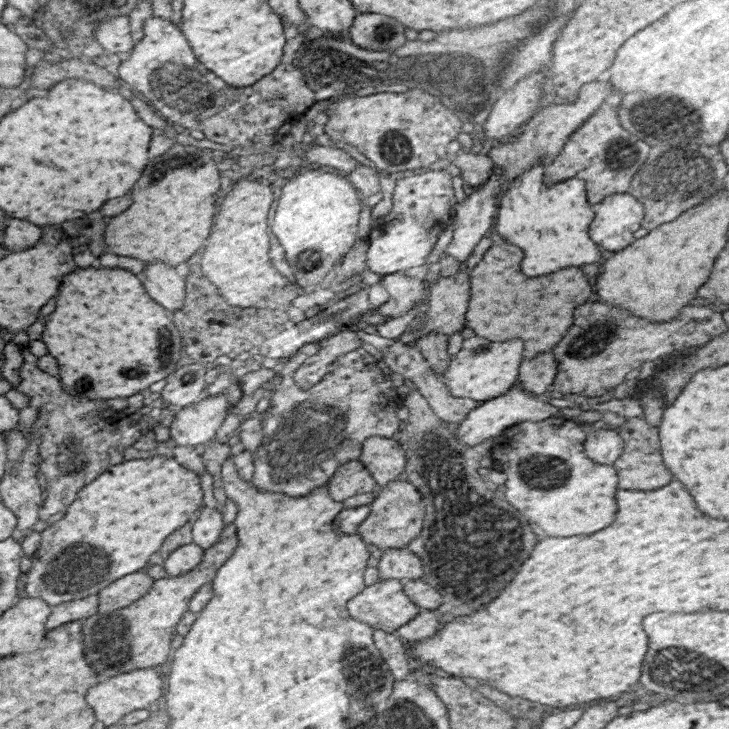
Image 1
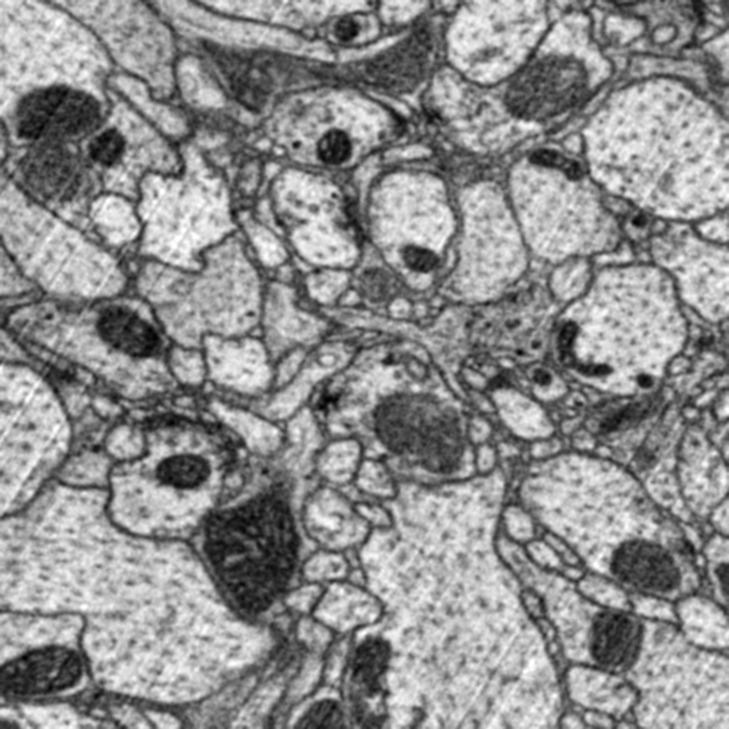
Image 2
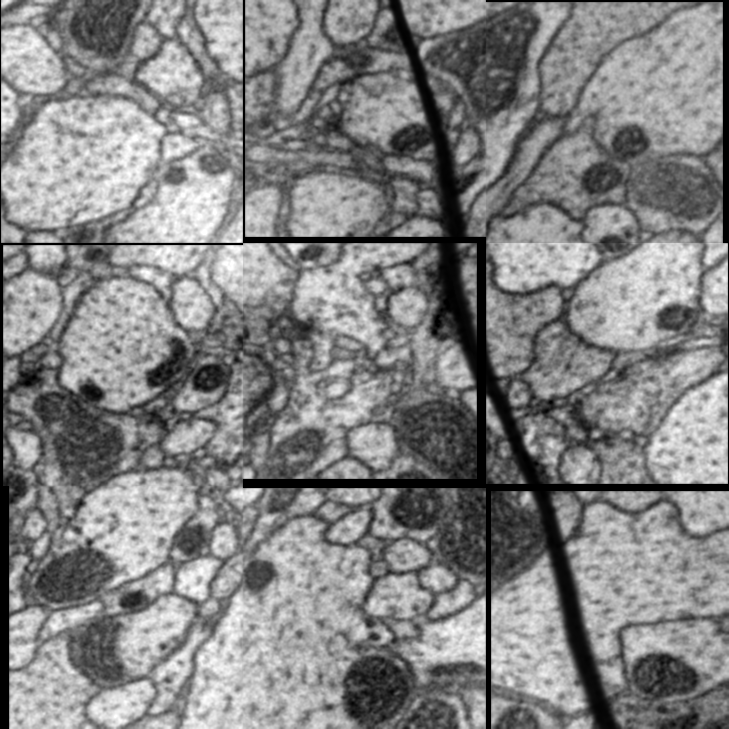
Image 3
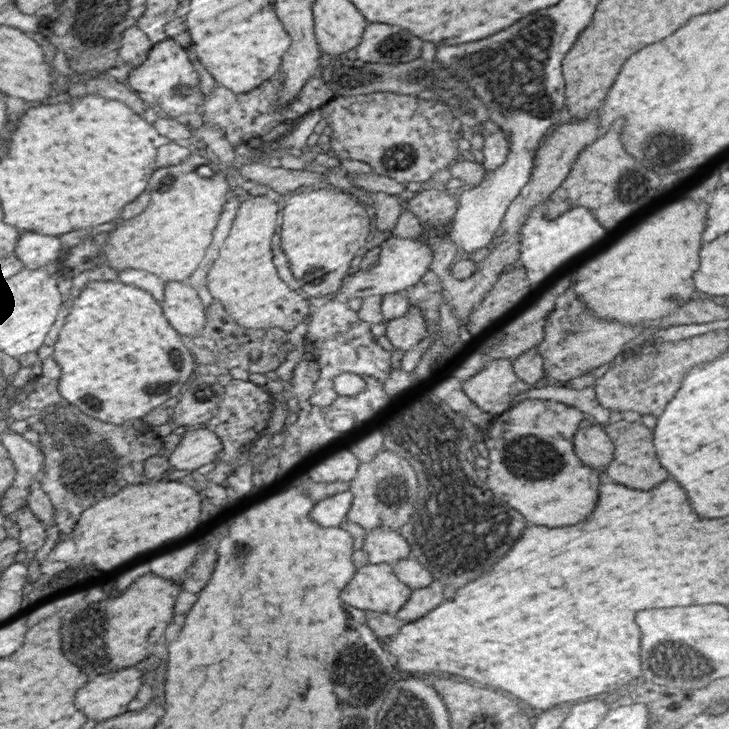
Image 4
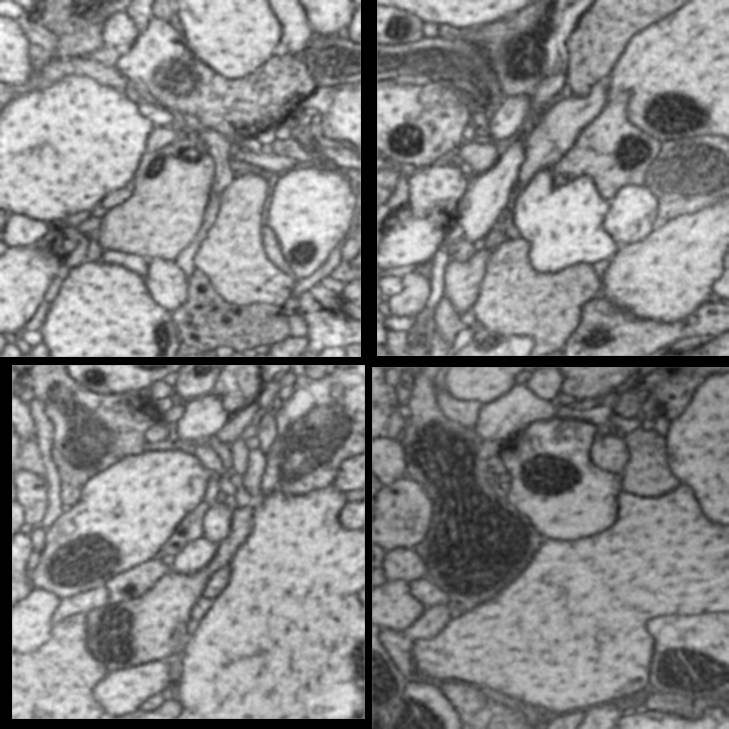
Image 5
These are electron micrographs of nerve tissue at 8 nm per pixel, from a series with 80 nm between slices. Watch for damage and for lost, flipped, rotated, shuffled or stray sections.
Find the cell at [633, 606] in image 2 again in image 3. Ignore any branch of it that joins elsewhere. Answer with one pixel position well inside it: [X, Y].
[67, 620]

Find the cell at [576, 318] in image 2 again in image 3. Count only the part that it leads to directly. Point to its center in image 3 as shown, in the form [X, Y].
[123, 324]

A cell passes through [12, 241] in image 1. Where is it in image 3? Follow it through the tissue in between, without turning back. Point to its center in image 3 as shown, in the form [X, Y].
[48, 252]

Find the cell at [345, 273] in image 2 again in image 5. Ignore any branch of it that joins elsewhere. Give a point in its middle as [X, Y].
[415, 292]

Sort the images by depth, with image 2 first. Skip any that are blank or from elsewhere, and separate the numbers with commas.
2, 1, 5, 4, 3

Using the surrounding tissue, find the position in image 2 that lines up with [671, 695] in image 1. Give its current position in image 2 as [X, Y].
[57, 695]

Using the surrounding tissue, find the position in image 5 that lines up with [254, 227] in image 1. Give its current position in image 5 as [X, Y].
[250, 219]

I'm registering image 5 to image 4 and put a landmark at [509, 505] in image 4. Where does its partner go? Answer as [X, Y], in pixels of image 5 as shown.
[524, 520]

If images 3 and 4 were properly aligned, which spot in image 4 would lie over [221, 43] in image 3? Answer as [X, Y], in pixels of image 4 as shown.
[214, 51]

